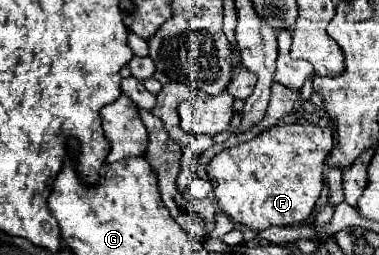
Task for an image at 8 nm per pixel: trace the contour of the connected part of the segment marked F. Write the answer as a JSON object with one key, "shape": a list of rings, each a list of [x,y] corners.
{"shape":[[[277,124],[253,140],[239,144],[237,148],[219,152],[207,166],[207,174],[215,184],[217,206],[233,220],[251,230],[263,230],[269,226],[299,226],[307,220],[315,208],[323,190],[323,166],[333,148],[331,128],[313,124]]]}

